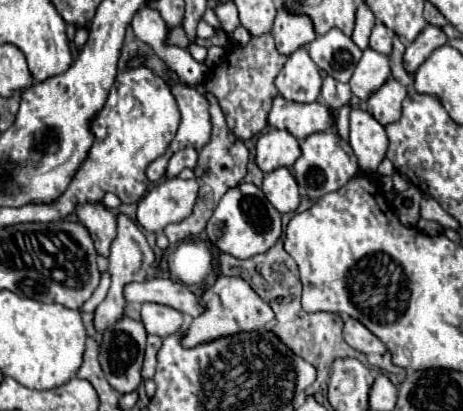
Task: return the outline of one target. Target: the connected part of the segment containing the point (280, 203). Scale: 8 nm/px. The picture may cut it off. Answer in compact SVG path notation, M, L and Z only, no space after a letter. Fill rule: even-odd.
M279 167L265 175L263 193L273 203L279 213L291 213L299 207L299 187L297 181L287 167Z

